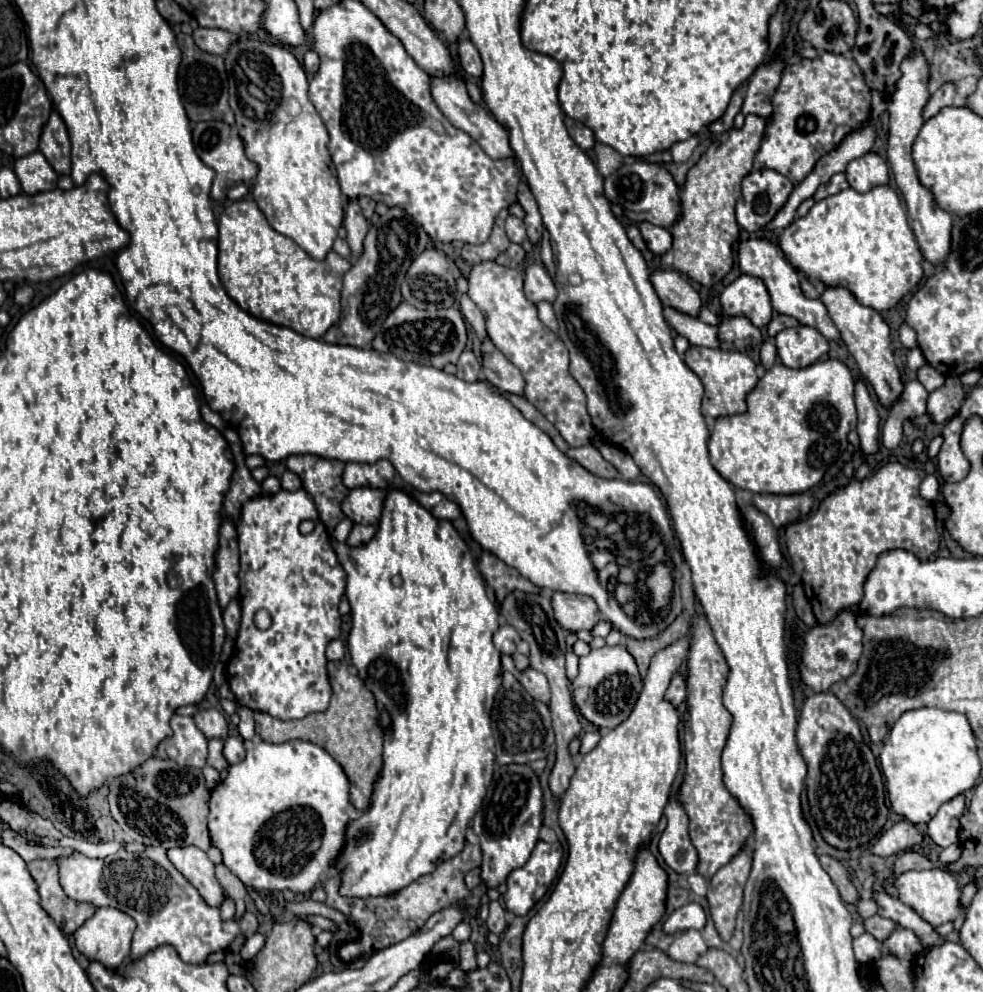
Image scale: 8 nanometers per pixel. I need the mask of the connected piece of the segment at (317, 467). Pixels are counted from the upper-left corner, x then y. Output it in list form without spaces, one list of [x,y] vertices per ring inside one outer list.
[[[292,455],[292,457],[286,459],[286,465],[288,465],[290,471],[294,471],[302,479],[304,489],[314,497],[320,519],[326,525],[326,529],[334,531],[334,527],[344,519],[340,503],[348,495],[348,489],[342,483],[344,463],[342,461],[330,461],[330,459],[324,459],[324,457],[318,457],[318,455]]]

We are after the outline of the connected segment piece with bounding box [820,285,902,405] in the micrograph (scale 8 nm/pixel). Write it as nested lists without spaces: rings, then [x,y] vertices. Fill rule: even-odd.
[[[822,285],[820,299],[826,305],[832,321],[836,323],[844,345],[854,355],[862,377],[872,383],[882,405],[892,405],[898,399],[898,395],[902,393],[902,379],[898,375],[898,369],[894,365],[894,355],[890,351],[890,327],[884,323],[882,315],[876,309],[858,303],[854,293],[846,287]]]

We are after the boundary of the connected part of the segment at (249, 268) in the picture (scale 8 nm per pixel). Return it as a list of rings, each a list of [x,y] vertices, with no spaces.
[[[244,197],[226,207],[220,221],[218,237],[218,275],[226,293],[250,315],[298,331],[300,335],[320,339],[338,319],[340,319],[340,293],[342,279],[352,267],[348,259],[340,257],[336,251],[330,251],[324,259],[312,259],[302,247],[298,247],[290,237],[280,235],[270,227],[264,213],[258,209],[252,197]]]

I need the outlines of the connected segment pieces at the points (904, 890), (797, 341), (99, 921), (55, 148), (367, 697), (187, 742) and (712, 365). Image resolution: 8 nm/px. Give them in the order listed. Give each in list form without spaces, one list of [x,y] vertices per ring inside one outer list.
[[[928,869],[928,871],[906,871],[896,879],[896,887],[900,893],[900,901],[912,907],[922,919],[932,923],[934,927],[944,923],[954,923],[958,917],[964,917],[966,911],[960,905],[962,887],[958,885],[956,877],[942,869]]]
[[[814,327],[784,329],[776,335],[776,349],[786,367],[802,369],[828,353],[828,341]]]
[[[98,907],[94,917],[90,917],[76,933],[76,949],[86,957],[86,959],[98,959],[98,963],[102,963],[104,967],[110,967],[110,971],[114,971],[114,967],[120,967],[126,957],[130,955],[130,943],[132,943],[132,935],[134,935],[136,923],[130,915],[112,909],[112,907]]]
[[[52,111],[40,137],[40,151],[58,175],[70,175],[70,139],[64,121]]]
[[[328,663],[328,675],[332,683],[332,701],[324,713],[312,713],[304,719],[278,721],[266,713],[254,713],[256,733],[268,743],[286,743],[290,739],[310,741],[326,749],[346,771],[350,779],[350,801],[358,811],[366,811],[370,807],[374,783],[382,771],[382,745],[384,745],[384,729],[380,727],[380,711],[376,707],[376,699],[372,691],[358,679],[354,671],[346,663]]]
[[[174,715],[170,719],[170,727],[174,735],[158,745],[158,757],[168,757],[182,767],[202,769],[208,757],[208,739],[202,735],[202,731],[198,731],[194,719]]]
[[[690,347],[684,355],[686,365],[702,379],[706,391],[702,399],[702,415],[704,417],[726,417],[746,413],[746,397],[756,387],[758,375],[754,361],[740,351],[722,351],[708,347]]]

